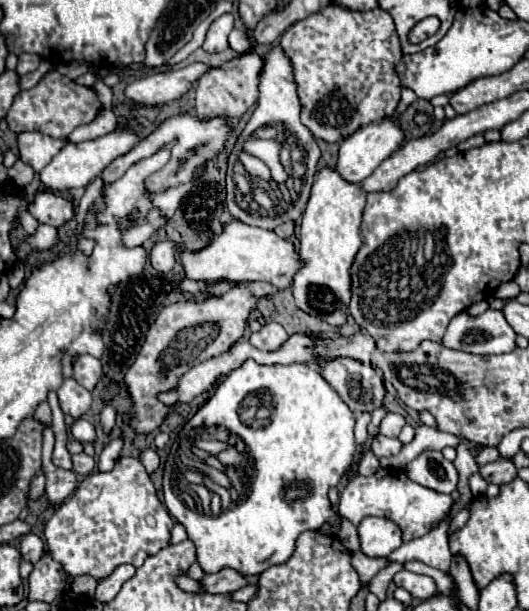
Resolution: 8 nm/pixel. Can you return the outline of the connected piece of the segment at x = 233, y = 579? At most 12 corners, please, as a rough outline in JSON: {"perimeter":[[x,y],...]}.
{"perimeter":[[236,570],[206,574],[202,592],[230,594],[246,586]]}

